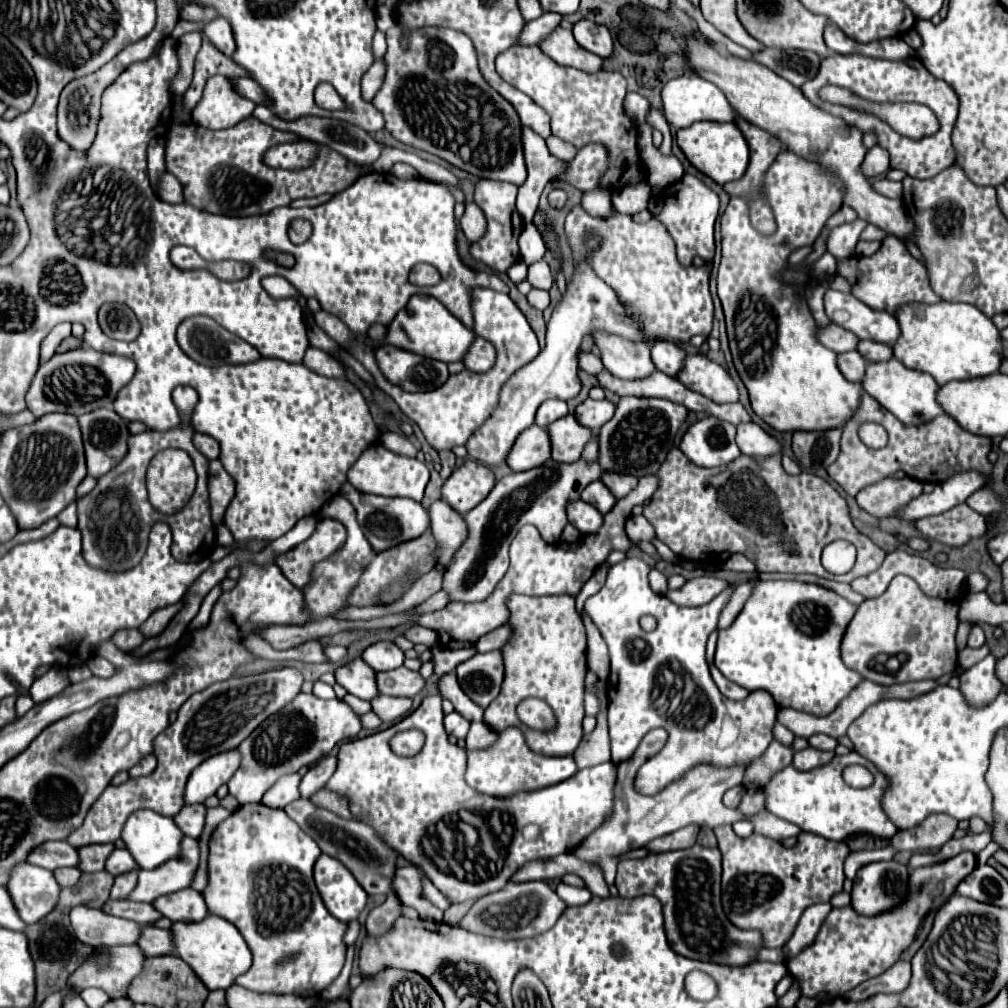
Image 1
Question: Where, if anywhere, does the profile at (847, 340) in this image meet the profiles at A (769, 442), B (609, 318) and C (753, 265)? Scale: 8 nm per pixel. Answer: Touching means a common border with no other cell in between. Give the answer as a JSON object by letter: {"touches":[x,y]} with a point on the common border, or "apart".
{"A":"apart","B":"apart","C":{"touches":[823,344]}}

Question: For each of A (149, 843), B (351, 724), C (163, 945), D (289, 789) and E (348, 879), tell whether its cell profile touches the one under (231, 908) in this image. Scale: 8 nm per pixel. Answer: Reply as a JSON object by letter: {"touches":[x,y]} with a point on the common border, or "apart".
{"A":"apart","B":{"touches":[250,802]},"C":"apart","D":{"touches":[271,807]},"E":{"touches":[321,897]}}

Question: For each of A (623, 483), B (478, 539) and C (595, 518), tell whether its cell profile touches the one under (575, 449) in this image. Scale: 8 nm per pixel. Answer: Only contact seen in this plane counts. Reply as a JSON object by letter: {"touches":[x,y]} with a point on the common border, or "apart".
{"A":"apart","B":{"touches":[564,462]},"C":"apart"}

